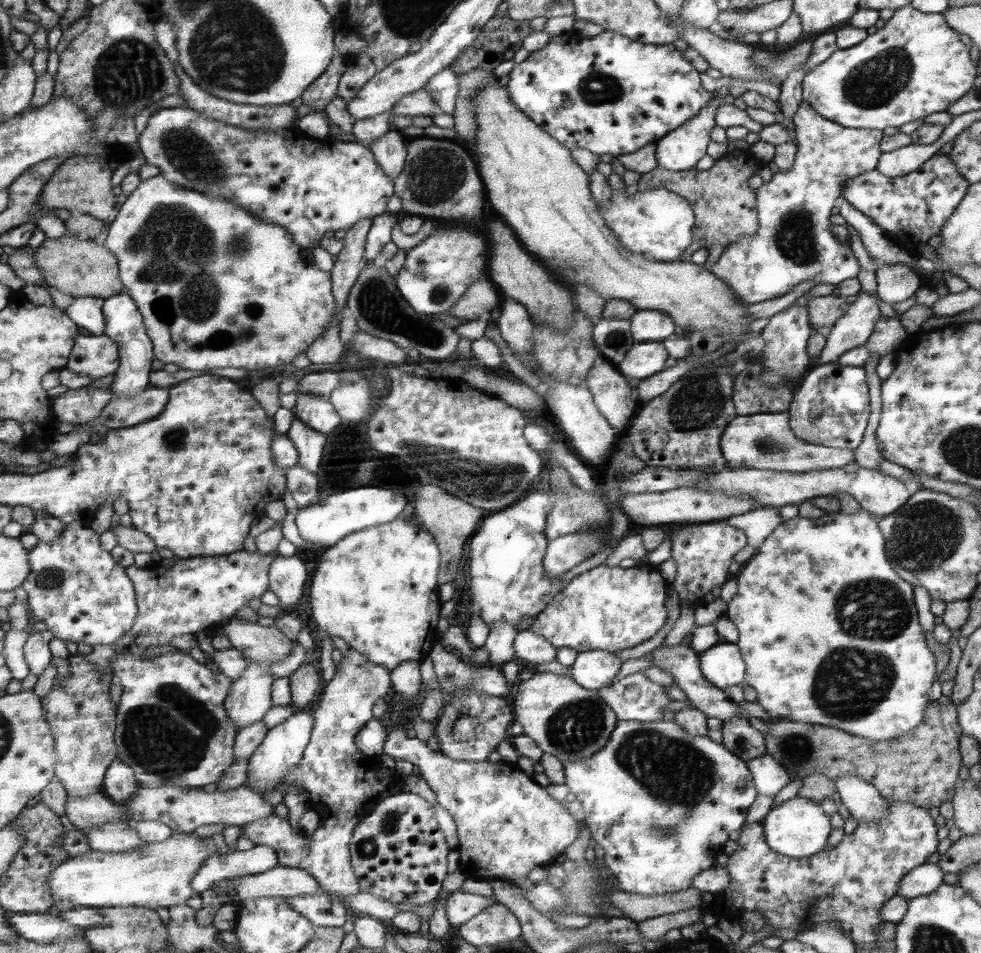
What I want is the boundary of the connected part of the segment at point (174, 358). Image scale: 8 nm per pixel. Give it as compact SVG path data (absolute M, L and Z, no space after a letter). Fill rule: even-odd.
M159 175L141 180L137 188L128 194L119 216L108 228L103 242L118 258L124 290L132 298L133 304L136 304L137 312L141 314L145 332L152 342L153 357L159 362L177 364L183 370L273 368L273 366L289 364L297 354L305 353L309 349L309 345L313 344L313 341L317 341L327 331L327 327L332 324L331 317L335 311L335 300L333 300L330 273L321 272L321 270L313 268L310 261L301 260L299 255L301 248L292 241L292 236L289 236L283 226L261 222L251 214L226 198L208 197L203 192L193 192L192 189L181 188Z

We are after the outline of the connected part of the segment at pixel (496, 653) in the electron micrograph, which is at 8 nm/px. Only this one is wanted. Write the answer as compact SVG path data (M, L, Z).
M497 621L489 627L487 636L481 646L483 650L489 653L487 663L502 666L509 661L511 656L514 655L511 643L517 631L513 625L505 621Z

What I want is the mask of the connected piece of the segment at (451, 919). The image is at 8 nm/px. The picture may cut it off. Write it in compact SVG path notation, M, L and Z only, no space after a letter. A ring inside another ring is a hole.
M454 891L444 900L445 918L451 928L461 926L468 921L474 914L491 904L495 904L495 898L486 900L485 897L477 894L467 894L461 891Z

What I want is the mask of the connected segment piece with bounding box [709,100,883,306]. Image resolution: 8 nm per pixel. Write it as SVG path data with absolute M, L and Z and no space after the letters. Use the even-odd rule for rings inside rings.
M803 100L791 120L794 124L793 140L796 145L794 163L789 170L777 171L768 183L757 187L756 209L759 225L756 234L740 238L734 244L730 244L709 269L715 277L725 282L741 305L749 306L779 298L807 280L837 286L843 280L857 278L859 272L860 267L855 255L848 246L839 244L829 232L829 210L833 208L835 198L842 194L844 180L876 168L883 154L880 151L880 140L883 135L880 130L845 128L844 125L838 125L835 121L822 117L812 105Z

